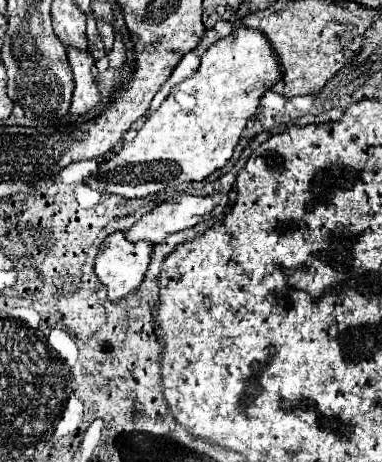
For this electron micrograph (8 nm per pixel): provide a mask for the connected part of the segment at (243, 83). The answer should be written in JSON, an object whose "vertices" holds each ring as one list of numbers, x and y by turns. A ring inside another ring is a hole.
{"vertices":[[251,28,233,30,229,36,209,46,209,50,201,56,197,72,171,88,167,100,155,110,155,114,151,114,145,120,145,124,135,132,135,138,125,140,121,150,113,158,105,158,99,164,97,172,89,176,89,186,93,186,99,192,117,194,123,198,145,198,169,186,205,180,215,170,223,168,227,160,233,156,233,150,241,138,241,130,245,128,247,120,253,118,257,112,259,98,277,80,281,80,281,68,263,32]]}

